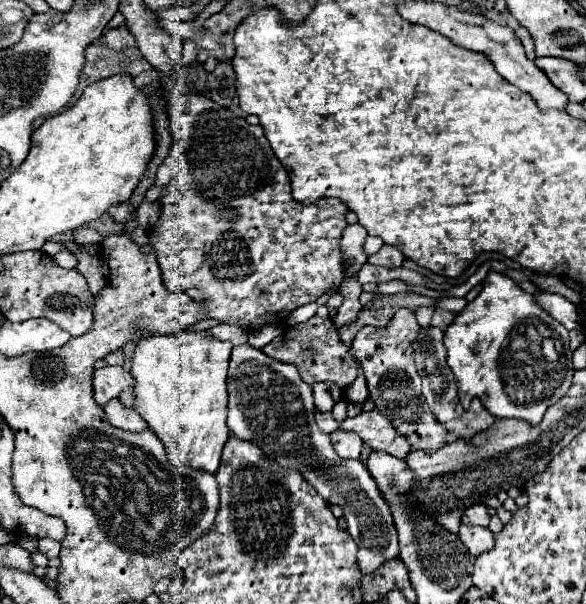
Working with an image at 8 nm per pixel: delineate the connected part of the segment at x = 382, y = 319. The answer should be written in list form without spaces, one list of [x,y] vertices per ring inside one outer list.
[[[398,293],[398,295],[374,297],[368,305],[364,305],[360,309],[358,319],[352,325],[348,325],[348,327],[344,327],[340,331],[340,339],[350,349],[352,347],[352,341],[354,341],[354,335],[358,333],[360,327],[366,325],[385,327],[390,321],[390,317],[398,309],[402,309],[402,307],[416,309],[420,305],[432,305],[432,307],[436,307],[436,301],[430,297],[424,297],[424,295],[414,295],[414,293]]]

